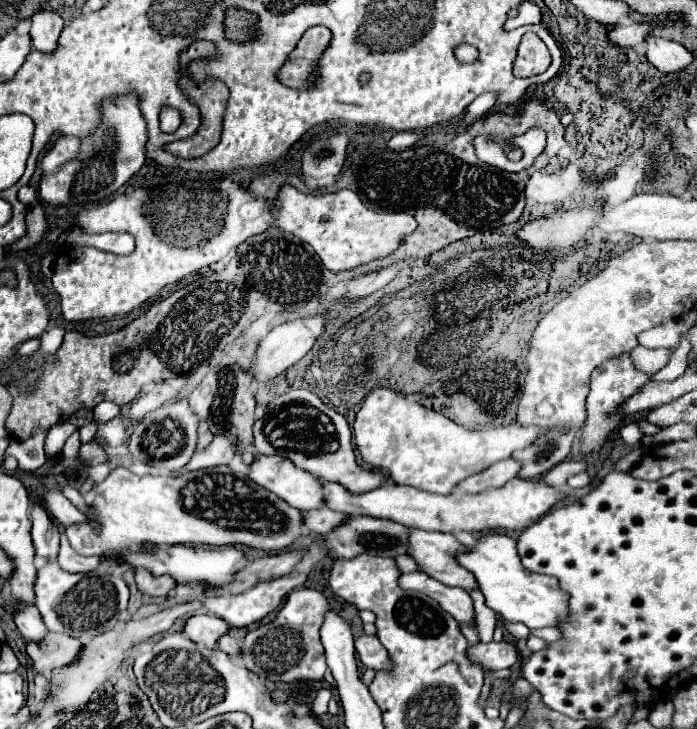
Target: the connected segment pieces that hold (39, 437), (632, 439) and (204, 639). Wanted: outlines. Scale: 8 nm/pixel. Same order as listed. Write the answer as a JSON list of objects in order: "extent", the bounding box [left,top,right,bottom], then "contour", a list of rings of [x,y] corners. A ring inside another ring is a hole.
[{"extent":[6,432,46,470],"contour":[[[36,432],[36,436],[32,436],[28,440],[12,440],[6,454],[16,456],[22,470],[36,470],[46,462],[44,438],[46,438],[44,432]]]},{"extent":[620,422,644,446],"contour":[[[630,422],[630,424],[624,424],[620,428],[620,438],[628,444],[628,446],[636,446],[642,442],[644,434],[640,434],[640,426],[636,422]]]},{"extent":[184,614,230,648],"contour":[[[196,614],[192,618],[188,618],[184,632],[188,634],[188,638],[196,644],[202,644],[206,648],[216,648],[218,640],[230,632],[230,626],[218,618],[218,616],[210,616],[210,614]]]}]

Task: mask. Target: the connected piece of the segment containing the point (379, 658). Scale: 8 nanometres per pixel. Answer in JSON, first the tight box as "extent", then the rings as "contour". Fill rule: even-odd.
{"extent":[354,635,390,670],"contour":[[[362,635],[354,642],[356,648],[357,658],[360,659],[363,665],[368,669],[376,670],[390,670],[390,658],[386,648],[380,644],[377,636]]]}

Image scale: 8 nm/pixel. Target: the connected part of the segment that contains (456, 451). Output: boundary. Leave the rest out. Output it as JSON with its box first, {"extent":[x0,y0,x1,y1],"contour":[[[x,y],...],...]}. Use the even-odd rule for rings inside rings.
{"extent":[354,388,540,494],"contour":[[[376,388],[362,402],[354,422],[354,442],[366,464],[382,470],[396,484],[414,486],[432,494],[450,494],[456,482],[486,470],[490,464],[510,458],[518,448],[528,446],[540,436],[536,426],[502,426],[466,430],[394,390]]]}

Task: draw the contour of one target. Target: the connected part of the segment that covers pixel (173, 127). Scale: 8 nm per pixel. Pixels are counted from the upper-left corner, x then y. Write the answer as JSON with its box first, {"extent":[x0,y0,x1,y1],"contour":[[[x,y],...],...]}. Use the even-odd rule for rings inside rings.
{"extent":[159,106,182,133],"contour":[[[169,106],[162,108],[159,116],[160,128],[166,133],[172,133],[177,130],[177,128],[182,123],[182,117],[180,113]]]}

